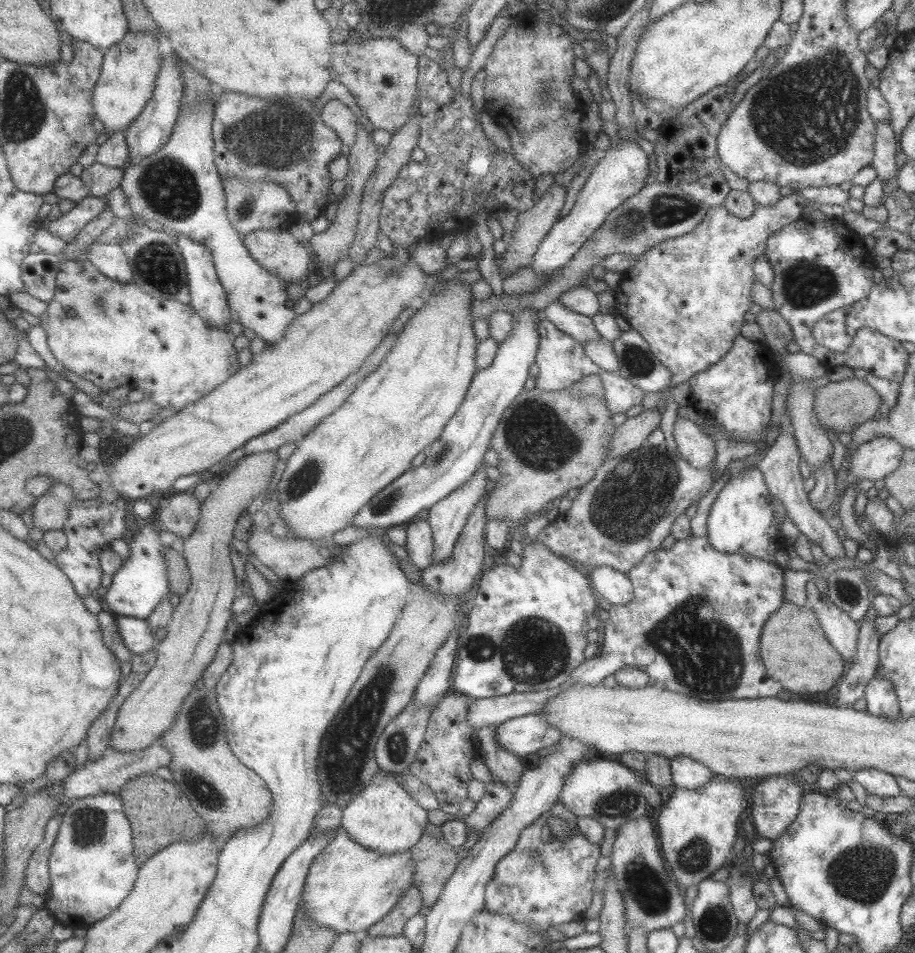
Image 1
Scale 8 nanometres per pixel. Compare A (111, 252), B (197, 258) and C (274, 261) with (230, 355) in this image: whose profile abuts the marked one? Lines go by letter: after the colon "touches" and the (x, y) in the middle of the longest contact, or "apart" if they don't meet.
A: touches (106, 274)
B: touches (206, 320)
C: apart

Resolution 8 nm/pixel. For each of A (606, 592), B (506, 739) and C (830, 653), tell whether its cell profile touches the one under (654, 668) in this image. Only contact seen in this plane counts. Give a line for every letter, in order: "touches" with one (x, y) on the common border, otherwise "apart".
A: touches (631, 592)
B: touches (515, 716)
C: touches (759, 651)

